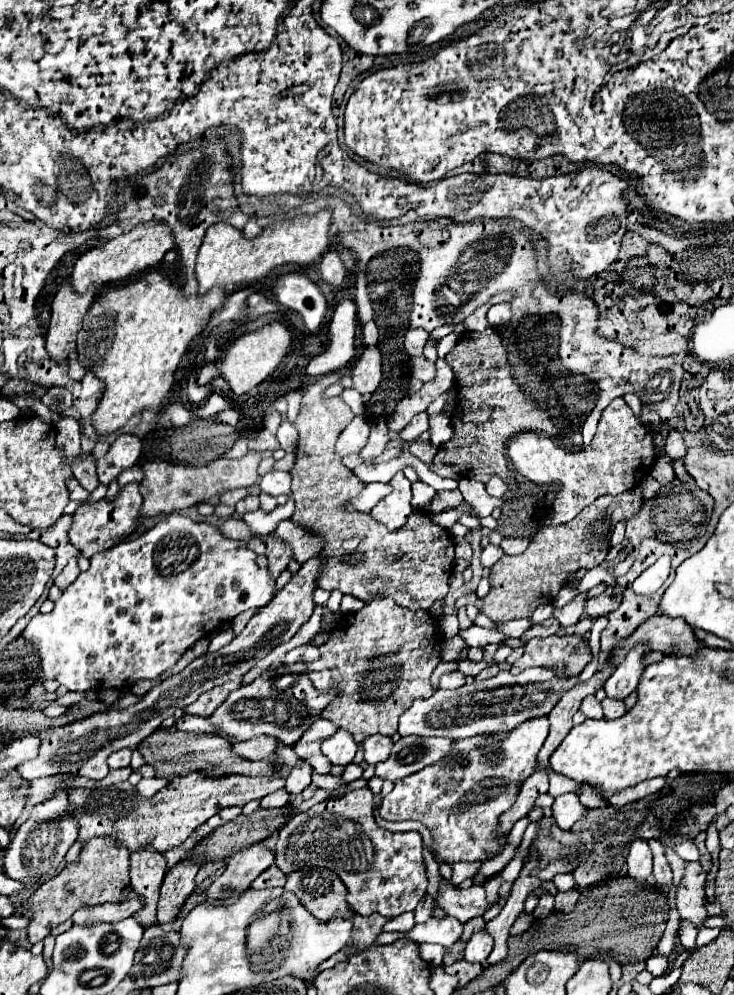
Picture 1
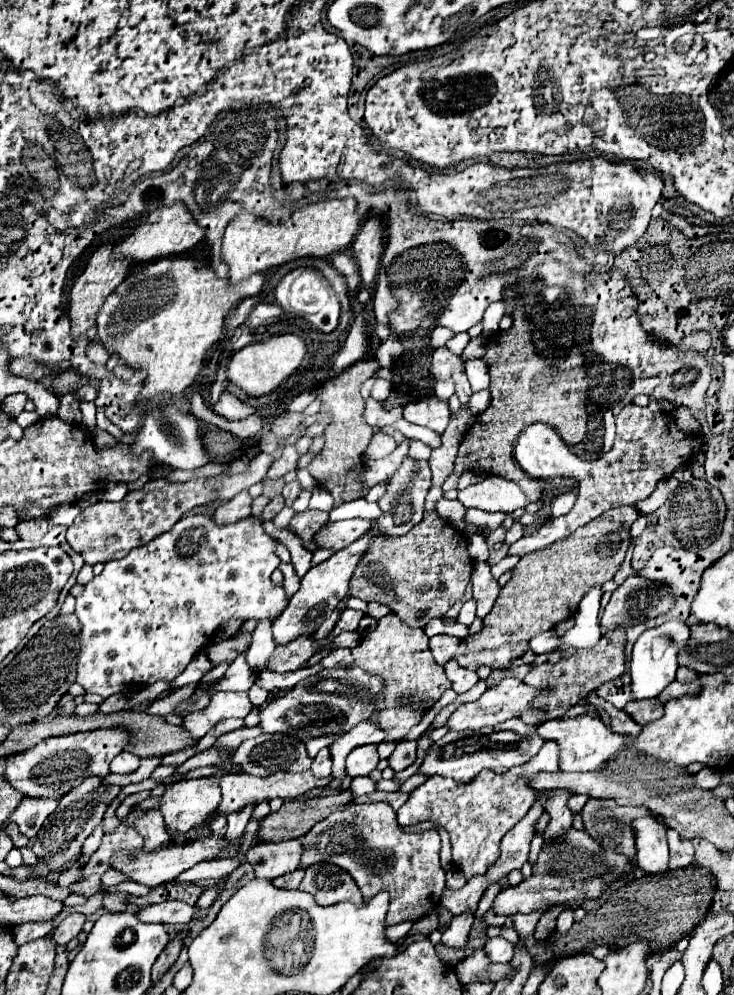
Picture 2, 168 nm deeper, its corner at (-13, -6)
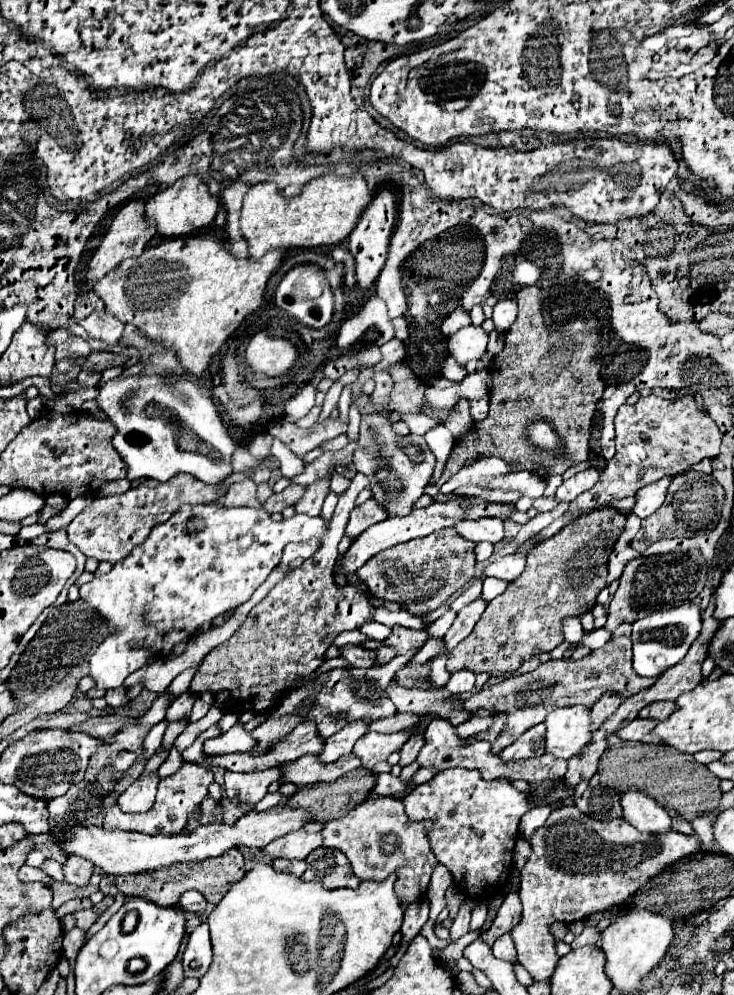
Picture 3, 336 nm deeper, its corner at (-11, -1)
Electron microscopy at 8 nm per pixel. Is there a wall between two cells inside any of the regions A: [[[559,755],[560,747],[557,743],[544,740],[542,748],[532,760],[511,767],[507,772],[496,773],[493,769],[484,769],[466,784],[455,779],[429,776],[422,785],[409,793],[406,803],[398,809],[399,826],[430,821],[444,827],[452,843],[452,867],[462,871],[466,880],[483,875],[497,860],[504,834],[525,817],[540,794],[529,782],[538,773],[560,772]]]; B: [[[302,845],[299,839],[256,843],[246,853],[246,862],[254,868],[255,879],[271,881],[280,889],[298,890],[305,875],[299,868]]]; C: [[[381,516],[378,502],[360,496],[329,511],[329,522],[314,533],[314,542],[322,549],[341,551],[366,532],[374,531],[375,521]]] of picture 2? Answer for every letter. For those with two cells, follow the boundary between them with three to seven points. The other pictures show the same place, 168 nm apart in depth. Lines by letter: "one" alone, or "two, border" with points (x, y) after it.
A: one
B: two, border (298, 868), (280, 874), (271, 881)
C: two, border (374, 521), (357, 517), (334, 520), (330, 523)

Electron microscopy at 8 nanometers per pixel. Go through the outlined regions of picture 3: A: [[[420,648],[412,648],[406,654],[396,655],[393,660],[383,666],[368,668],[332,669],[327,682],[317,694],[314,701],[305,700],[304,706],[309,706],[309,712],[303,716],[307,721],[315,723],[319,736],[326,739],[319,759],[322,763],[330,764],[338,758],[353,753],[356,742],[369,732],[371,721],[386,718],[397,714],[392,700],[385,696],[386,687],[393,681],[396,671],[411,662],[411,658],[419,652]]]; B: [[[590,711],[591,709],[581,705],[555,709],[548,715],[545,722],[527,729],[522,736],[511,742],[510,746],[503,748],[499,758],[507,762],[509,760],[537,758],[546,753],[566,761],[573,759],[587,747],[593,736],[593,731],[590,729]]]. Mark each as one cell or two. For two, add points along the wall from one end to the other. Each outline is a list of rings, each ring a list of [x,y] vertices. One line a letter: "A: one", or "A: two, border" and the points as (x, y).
A: two, border (370, 721), (358, 719), (348, 723), (326, 739)
B: two, border (543, 722), (545, 729), (545, 752)

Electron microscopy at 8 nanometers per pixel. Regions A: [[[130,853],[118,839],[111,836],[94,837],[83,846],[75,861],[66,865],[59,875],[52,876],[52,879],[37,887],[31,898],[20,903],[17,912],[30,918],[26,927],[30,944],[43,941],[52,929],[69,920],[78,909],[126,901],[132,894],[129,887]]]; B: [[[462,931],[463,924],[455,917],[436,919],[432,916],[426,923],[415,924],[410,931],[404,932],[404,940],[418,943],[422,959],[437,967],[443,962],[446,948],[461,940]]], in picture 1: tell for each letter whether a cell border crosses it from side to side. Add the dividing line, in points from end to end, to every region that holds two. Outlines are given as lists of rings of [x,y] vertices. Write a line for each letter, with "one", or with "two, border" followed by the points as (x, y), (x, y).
A: one
B: two, border (418, 944), (420, 942), (431, 942), (440, 944), (445, 948)

